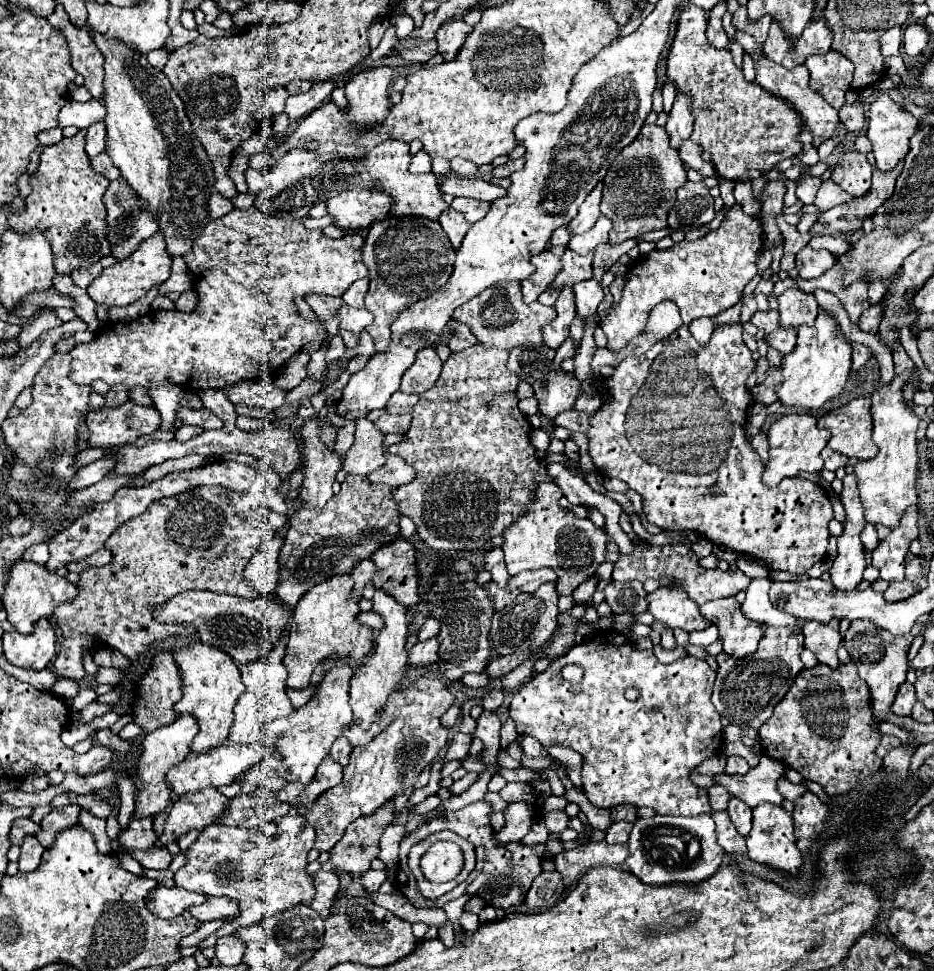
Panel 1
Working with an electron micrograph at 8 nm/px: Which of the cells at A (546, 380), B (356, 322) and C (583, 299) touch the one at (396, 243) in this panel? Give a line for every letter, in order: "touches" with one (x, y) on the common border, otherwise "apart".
A: apart
B: touches (373, 317)
C: apart

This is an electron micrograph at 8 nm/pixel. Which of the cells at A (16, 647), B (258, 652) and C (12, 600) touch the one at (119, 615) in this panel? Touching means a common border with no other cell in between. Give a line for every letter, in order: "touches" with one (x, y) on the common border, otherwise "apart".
A: touches (58, 639)
B: touches (189, 590)
C: touches (66, 601)

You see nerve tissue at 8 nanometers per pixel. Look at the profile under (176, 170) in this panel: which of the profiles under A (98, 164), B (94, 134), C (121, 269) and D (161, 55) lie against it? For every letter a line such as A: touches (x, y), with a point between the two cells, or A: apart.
A: touches (114, 163)
B: touches (106, 134)
C: touches (165, 244)
D: touches (152, 66)

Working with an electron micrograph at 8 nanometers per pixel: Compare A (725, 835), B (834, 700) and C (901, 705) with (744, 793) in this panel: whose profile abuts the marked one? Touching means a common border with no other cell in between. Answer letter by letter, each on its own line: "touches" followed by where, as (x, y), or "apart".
A: apart
B: touches (774, 758)
C: apart

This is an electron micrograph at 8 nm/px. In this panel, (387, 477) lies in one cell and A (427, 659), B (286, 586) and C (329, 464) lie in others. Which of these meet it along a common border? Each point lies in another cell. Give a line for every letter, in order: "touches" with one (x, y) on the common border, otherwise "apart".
A: apart
B: touches (379, 483)
C: apart

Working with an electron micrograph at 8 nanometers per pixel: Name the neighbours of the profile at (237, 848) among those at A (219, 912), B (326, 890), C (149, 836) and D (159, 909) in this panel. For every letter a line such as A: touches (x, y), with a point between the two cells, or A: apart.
A: touches (229, 897)
B: touches (313, 889)
C: apart
D: touches (191, 890)

